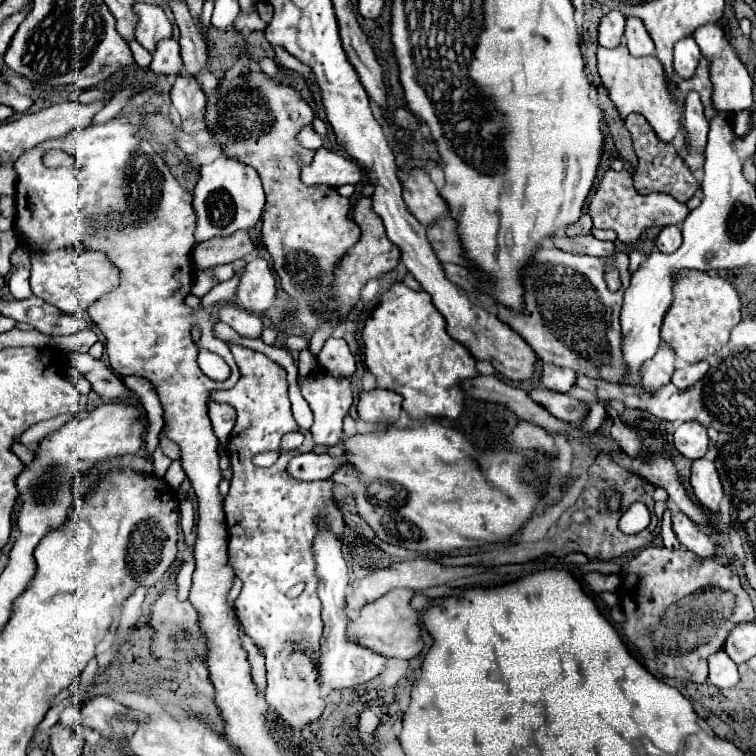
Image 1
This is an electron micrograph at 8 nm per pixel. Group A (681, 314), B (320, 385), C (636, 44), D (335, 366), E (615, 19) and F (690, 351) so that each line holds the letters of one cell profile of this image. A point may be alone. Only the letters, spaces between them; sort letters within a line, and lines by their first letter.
A F
B
C
D
E

